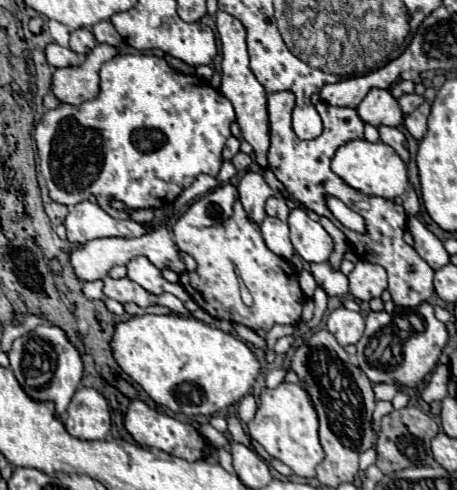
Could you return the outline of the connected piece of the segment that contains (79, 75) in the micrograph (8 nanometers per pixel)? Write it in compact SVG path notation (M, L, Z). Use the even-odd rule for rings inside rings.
M97 44L77 68L57 68L51 80L51 92L59 102L79 106L99 94L99 68L111 60L117 50L109 44Z

